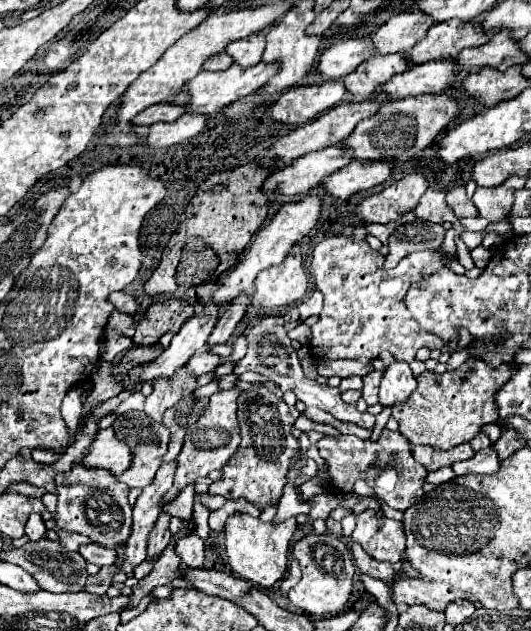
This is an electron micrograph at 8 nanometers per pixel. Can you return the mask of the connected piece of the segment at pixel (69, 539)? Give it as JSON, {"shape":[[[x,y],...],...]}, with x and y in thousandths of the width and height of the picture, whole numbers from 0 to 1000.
{"shape":[[[100,823],[85,826],[87,837],[102,840],[109,846],[113,853],[113,862],[117,864],[117,867],[124,867],[128,873],[147,875],[151,864],[173,859],[169,853],[154,846],[113,838],[113,835],[104,830],[105,827]]]}

